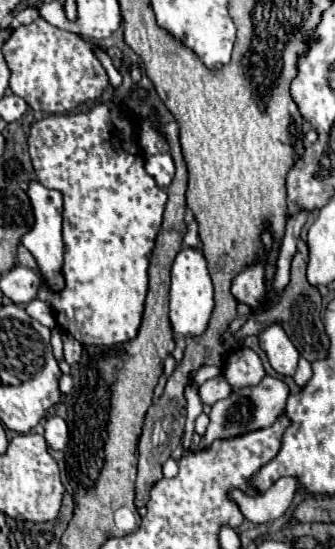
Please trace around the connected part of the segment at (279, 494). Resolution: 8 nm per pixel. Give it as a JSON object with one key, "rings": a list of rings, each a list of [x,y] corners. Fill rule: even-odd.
{"rings":[[[283,477],[277,479],[271,489],[257,497],[249,497],[241,491],[231,491],[231,499],[239,505],[245,519],[251,523],[271,523],[277,517],[285,515],[285,511],[291,507],[291,501],[299,489],[299,479],[295,477]]]}

